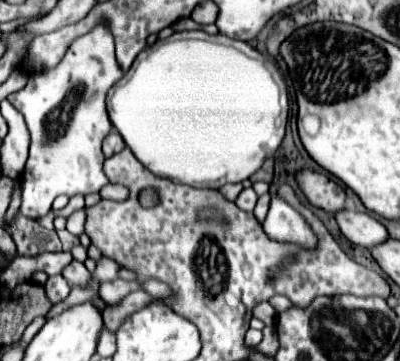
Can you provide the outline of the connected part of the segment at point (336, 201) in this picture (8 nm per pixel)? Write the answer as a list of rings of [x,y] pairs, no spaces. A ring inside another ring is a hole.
[[[303,168],[303,170],[297,172],[295,178],[297,178],[297,184],[299,184],[301,192],[307,196],[307,200],[313,206],[323,208],[323,210],[327,210],[331,214],[345,208],[345,192],[343,192],[343,188],[337,182],[327,180],[325,174]]]

